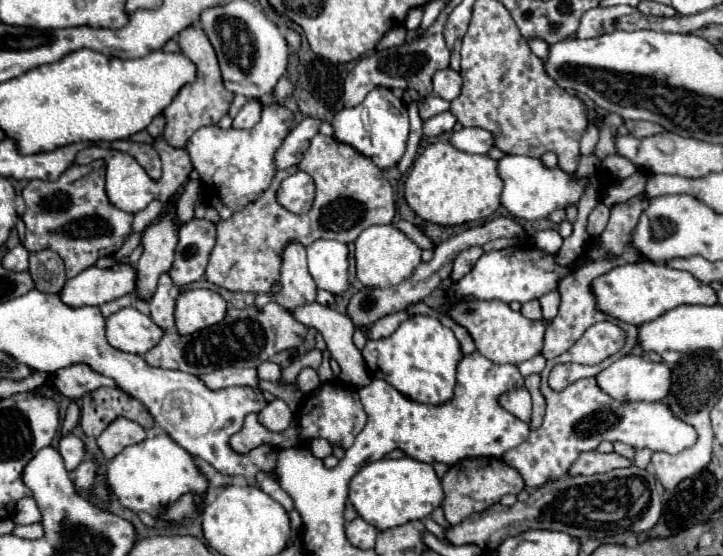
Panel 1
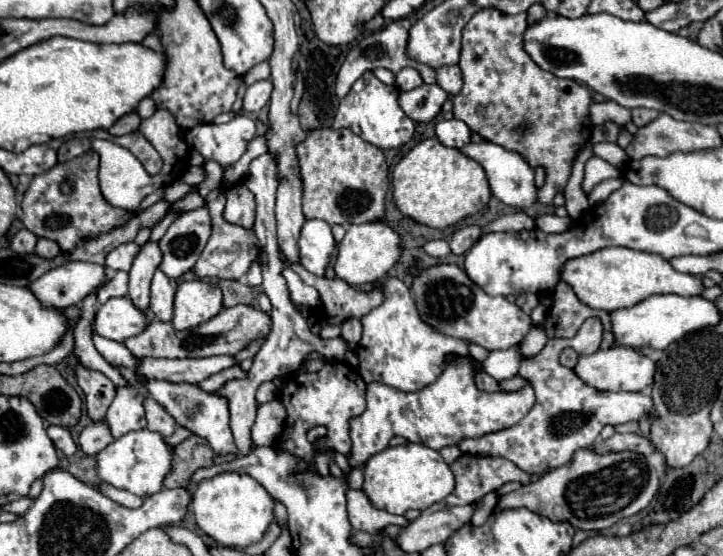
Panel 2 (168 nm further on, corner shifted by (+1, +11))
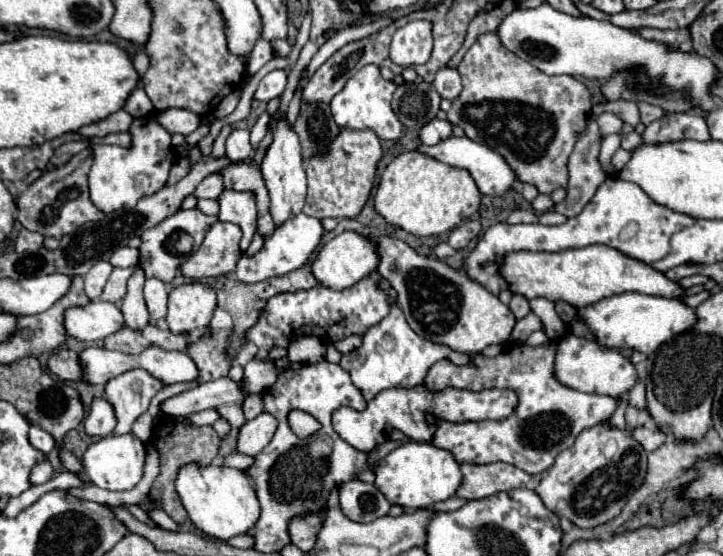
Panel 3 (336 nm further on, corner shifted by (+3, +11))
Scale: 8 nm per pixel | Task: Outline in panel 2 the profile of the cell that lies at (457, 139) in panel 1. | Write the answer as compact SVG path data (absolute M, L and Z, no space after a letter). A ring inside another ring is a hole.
M441 119L435 127L435 133L437 133L437 139L447 145L447 147L457 147L457 149L463 149L463 145L469 145L471 143L471 129L467 123L459 121L459 119Z

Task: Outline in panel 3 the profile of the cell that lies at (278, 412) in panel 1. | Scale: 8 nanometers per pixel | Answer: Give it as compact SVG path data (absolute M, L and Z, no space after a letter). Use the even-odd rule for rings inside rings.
M261 413L253 421L243 423L237 435L237 451L249 457L257 455L271 441L275 429L277 429L277 419L269 413Z

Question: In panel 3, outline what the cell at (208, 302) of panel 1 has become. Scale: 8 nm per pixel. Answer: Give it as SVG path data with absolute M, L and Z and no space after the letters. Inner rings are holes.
M187 283L169 293L167 325L171 333L203 331L217 307L215 291L201 283Z

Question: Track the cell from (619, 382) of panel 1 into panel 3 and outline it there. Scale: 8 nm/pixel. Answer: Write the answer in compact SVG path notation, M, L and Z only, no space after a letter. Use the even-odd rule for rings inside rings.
M565 335L557 343L553 375L565 387L571 387L571 389L577 389L583 393L609 395L609 397L619 397L623 393L627 393L637 381L635 365L627 357L623 357L619 351L599 347L597 341L589 341L589 339L573 337L573 335Z

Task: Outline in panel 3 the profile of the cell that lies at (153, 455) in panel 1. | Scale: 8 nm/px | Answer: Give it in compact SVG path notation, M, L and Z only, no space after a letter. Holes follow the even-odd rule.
M111 435L103 437L97 443L89 445L83 455L83 467L89 477L89 481L101 489L109 491L129 491L133 489L139 479L143 477L143 465L145 465L145 445L135 435Z

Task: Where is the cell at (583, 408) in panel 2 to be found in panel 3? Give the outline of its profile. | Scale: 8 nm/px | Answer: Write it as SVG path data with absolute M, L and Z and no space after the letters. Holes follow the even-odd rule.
M545 343L539 347L529 345L515 345L497 357L473 355L469 365L453 365L451 361L443 359L437 361L425 381L423 387L429 391L439 391L447 387L469 389L469 391L483 391L483 389L511 389L517 393L517 407L515 411L501 421L467 421L467 423L451 423L445 419L437 419L435 415L427 415L429 425L435 425L435 435L431 443L435 447L447 449L455 455L459 463L511 463L523 469L529 475L539 475L549 469L555 457L573 445L575 437L601 421L607 421L617 407L617 399L595 395L595 393L581 393L569 389L553 379L553 359L555 359L555 345Z

